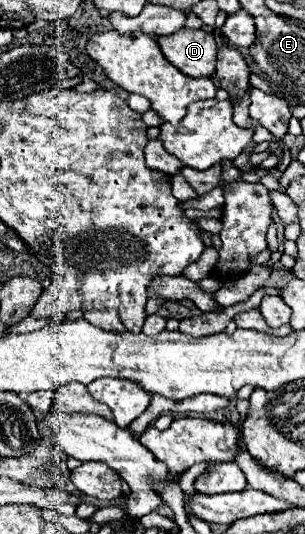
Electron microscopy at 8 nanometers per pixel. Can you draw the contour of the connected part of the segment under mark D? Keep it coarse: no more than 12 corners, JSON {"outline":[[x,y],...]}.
{"outline":[[205,30],[153,36],[187,76],[215,72],[217,44]]}

